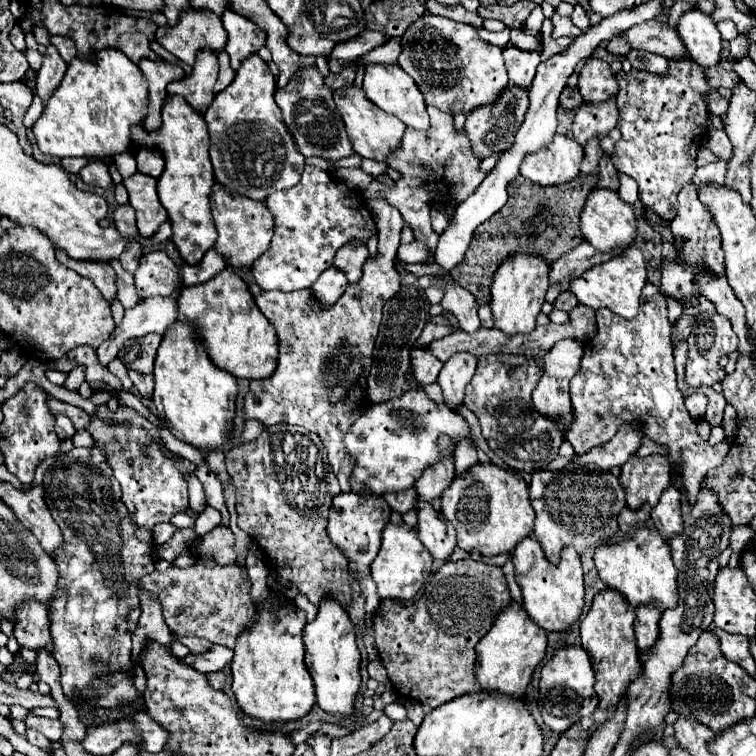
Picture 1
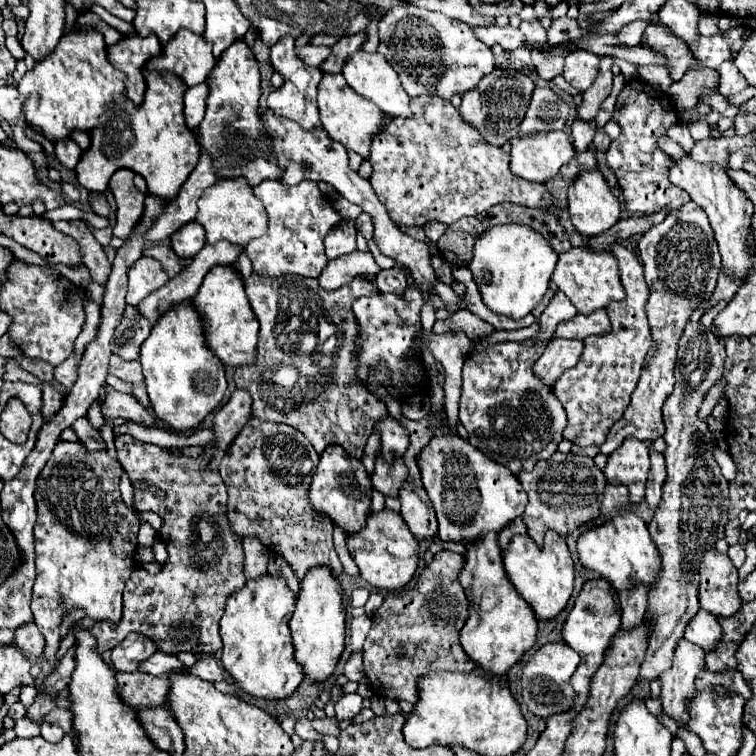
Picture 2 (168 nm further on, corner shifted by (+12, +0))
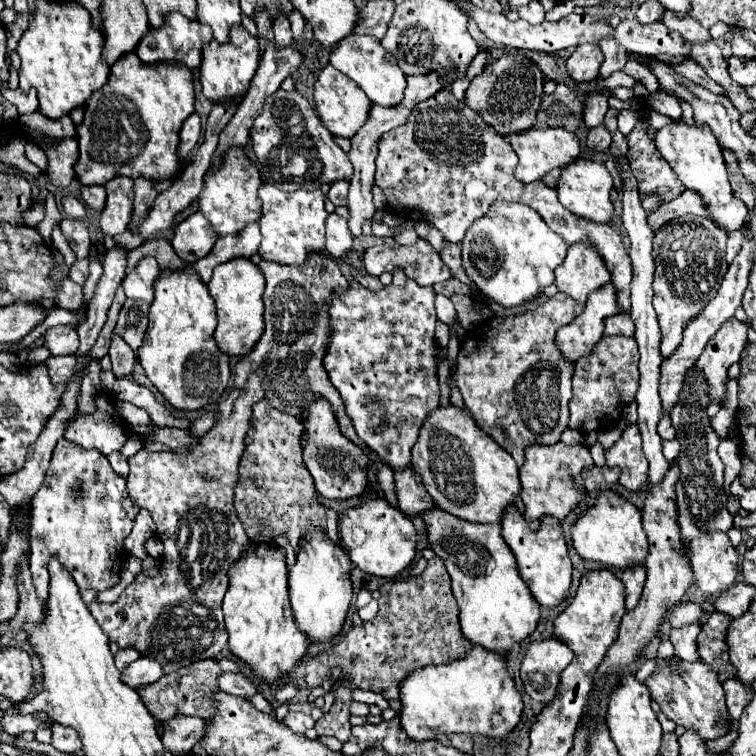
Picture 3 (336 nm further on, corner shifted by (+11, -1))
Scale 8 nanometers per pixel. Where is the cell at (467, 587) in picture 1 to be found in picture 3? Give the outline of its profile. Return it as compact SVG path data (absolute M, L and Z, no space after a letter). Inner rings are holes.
M431 558L427 562L427 568L423 570L423 574L415 576L415 578L399 578L399 580L387 580L379 586L381 598L379 598L379 612L373 620L363 622L363 626L351 626L337 644L333 644L329 650L313 656L307 660L307 686L315 688L321 686L323 680L327 678L331 668L341 668L341 676L347 676L347 686L339 686L339 678L335 678L333 682L333 690L335 690L335 702L331 706L331 712L327 712L325 716L321 716L315 722L315 730L319 736L335 736L337 740L345 742L349 738L351 726L349 726L349 714L345 714L345 704L351 704L351 692L355 688L359 690L373 690L379 692L385 700L399 700L399 684L401 680L411 674L415 668L423 668L429 664L445 664L451 662L455 658L463 658L465 652L471 648L469 640L463 638L463 632L459 628L459 610L457 604L453 600L451 594L451 580L449 574L445 572L445 566L441 564L441 558Z

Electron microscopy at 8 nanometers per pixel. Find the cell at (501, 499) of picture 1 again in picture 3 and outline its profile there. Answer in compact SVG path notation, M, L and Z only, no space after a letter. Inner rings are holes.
M449 404L427 414L411 452L411 466L423 478L433 502L441 510L461 516L463 520L481 524L501 522L503 510L521 492L519 466L513 456L495 444L495 440L477 426L465 408Z

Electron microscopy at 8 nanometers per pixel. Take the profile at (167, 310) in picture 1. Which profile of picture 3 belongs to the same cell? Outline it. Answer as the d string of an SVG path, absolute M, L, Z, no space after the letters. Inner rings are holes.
M259 222L247 224L239 234L235 236L223 236L217 240L217 244L213 246L213 250L209 252L209 256L201 258L199 262L195 262L193 266L197 268L201 280L207 284L211 280L211 272L217 264L229 262L237 256L243 258L251 258L257 248L261 244L261 232L259 232Z

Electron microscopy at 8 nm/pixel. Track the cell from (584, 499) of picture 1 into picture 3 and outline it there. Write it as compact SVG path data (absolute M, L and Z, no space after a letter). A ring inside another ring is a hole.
M563 442L555 444L533 444L525 448L525 464L519 468L521 480L521 500L525 504L525 520L531 530L539 528L541 516L549 514L555 518L565 518L585 496L581 470L593 466L589 448L583 444L567 446Z

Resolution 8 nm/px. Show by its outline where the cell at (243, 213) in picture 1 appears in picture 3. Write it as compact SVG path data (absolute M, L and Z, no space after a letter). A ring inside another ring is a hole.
M231 146L223 154L223 162L217 170L207 170L203 178L203 190L199 194L199 208L205 214L205 218L213 224L213 230L219 236L237 234L241 228L245 228L247 222L255 222L261 218L261 198L257 194L261 182L261 174L257 166L247 158L243 148Z

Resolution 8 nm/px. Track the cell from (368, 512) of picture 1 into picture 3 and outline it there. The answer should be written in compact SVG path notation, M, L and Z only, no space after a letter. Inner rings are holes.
M317 398L309 408L305 408L301 422L305 426L305 436L301 440L303 462L315 480L317 492L331 500L349 500L361 496L367 488L369 456L365 456L357 444L341 434L331 404L325 398Z

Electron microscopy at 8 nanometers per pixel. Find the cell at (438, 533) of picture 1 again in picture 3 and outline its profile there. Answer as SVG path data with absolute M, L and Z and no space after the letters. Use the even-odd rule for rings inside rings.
M413 468L395 472L395 492L399 510L405 514L423 514L433 506L431 496L427 494L421 478L413 472Z

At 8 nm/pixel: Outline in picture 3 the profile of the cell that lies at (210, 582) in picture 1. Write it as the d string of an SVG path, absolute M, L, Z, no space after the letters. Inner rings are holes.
M261 366L253 374L249 374L247 384L243 388L235 388L225 402L219 404L219 420L217 424L201 438L201 444L193 450L193 454L175 454L175 452L149 452L139 450L133 458L129 458L131 472L127 476L127 492L129 498L135 500L141 508L147 508L157 524L157 536L163 542L163 556L159 562L157 576L137 574L135 580L123 590L123 594L113 604L103 604L93 600L89 610L99 622L101 630L109 636L111 642L117 642L119 648L135 648L141 656L157 660L165 674L175 672L191 662L215 658L227 646L227 630L223 622L221 602L229 588L227 570L231 564L245 552L249 538L241 520L237 518L237 510L233 506L235 484L239 480L239 460L243 454L243 438L249 430L251 406L253 402L265 396L261 386L265 368Z

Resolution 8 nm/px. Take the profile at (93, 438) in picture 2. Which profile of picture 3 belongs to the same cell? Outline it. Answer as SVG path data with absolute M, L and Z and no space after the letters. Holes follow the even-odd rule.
M115 452L113 456L109 456L109 462L111 462L113 470L115 470L119 476L127 478L127 474L129 474L129 464L127 464L127 458L125 458L121 452Z

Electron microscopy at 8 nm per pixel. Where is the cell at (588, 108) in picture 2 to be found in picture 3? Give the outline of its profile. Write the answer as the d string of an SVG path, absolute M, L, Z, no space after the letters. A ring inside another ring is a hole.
M603 38L599 42L599 46L601 46L603 54L605 54L605 60L601 64L601 76L607 78L613 72L623 70L623 66L627 64L627 50L621 48L621 44L617 44L615 40L609 40L609 38Z

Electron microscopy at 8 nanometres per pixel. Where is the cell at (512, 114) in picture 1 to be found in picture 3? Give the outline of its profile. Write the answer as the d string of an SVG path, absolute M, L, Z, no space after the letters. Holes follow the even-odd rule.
M507 52L495 62L487 64L483 72L471 80L471 86L465 94L465 102L473 110L481 112L483 120L487 120L489 126L507 136L511 132L529 130L535 124L535 116L543 96L543 84L545 78L535 60L521 52Z

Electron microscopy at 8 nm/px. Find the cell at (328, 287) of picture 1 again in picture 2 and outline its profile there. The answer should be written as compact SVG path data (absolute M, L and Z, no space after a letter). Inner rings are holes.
M354 251L352 255L344 255L336 261L328 261L326 269L318 277L318 283L324 291L336 291L338 287L350 283L356 275L376 275L378 265L372 253Z

